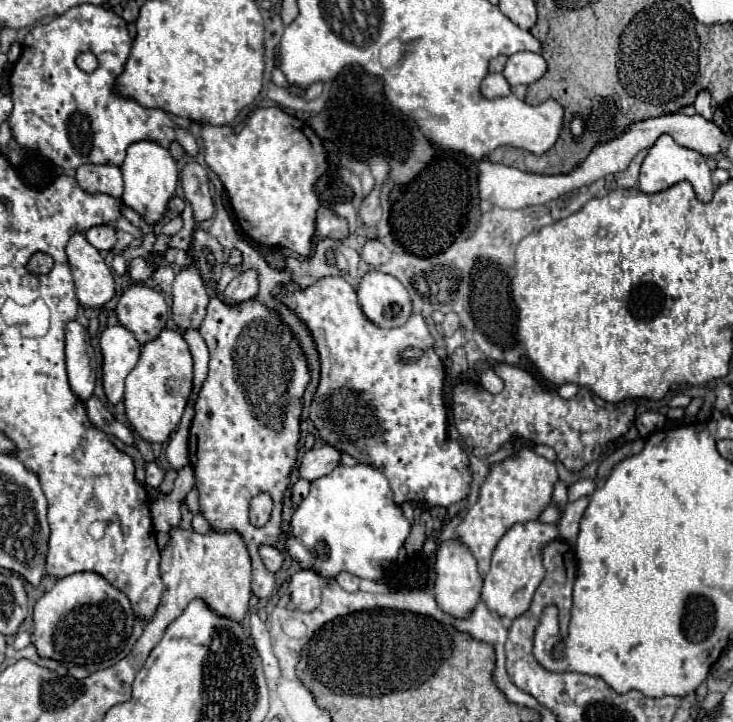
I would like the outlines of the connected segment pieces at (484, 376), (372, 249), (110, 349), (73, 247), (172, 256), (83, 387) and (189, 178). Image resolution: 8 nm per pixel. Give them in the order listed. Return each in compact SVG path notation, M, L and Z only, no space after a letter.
M487 368L487 370L483 370L483 372L479 374L479 384L481 384L485 390L489 390L491 394L497 394L497 392L503 390L501 378L499 378L491 368Z
M367 240L361 248L361 258L371 264L371 266L381 266L385 262L389 262L391 252L387 250L387 246L379 240Z
M115 324L101 332L99 346L103 352L103 388L107 400L117 404L123 398L123 382L139 360L141 344L131 330Z
M73 234L67 244L67 258L75 282L75 292L81 306L99 308L115 294L113 274L83 234Z
M169 248L169 250L163 254L163 258L169 260L169 262L171 262L173 266L177 266L177 268L183 268L183 266L191 264L189 256L187 256L183 250L173 250L173 248Z
M69 322L65 330L65 358L71 390L85 402L95 388L89 354L87 354L87 330L79 322Z
M195 160L189 162L181 172L181 186L185 192L185 200L191 202L195 224L209 220L213 216L213 200L209 192L207 170Z

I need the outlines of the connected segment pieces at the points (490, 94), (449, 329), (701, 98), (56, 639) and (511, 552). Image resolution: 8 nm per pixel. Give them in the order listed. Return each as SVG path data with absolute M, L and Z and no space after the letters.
M487 74L481 82L481 96L483 98L501 98L501 96L509 96L511 94L511 86L507 84L507 80L501 74Z
M449 312L445 314L445 320L443 320L443 334L445 336L453 336L453 332L459 328L459 316L455 312Z
M701 90L701 92L697 94L697 100L695 100L693 106L695 106L697 114L701 114L705 120L711 120L713 108L711 108L711 94L709 94L709 90Z
M77 572L57 580L53 590L37 600L33 612L33 646L41 658L75 666L99 664L123 650L133 622L135 614L131 614L123 592L95 572Z
M541 522L515 524L513 528L507 530L507 534L499 540L499 544L493 552L491 570L487 572L485 584L481 590L481 598L491 612L495 612L499 616L507 616L507 618L517 618L523 612L527 612L535 590L539 588L541 580L545 578L543 548L545 548L545 544L549 544L555 538L559 538L557 526L541 524Z

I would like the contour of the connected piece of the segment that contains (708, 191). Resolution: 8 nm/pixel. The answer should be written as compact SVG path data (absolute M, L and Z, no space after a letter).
M663 134L657 138L657 142L649 148L643 164L641 164L641 174L639 174L639 190L645 192L645 194L655 194L655 192L661 192L661 190L667 190L669 186L681 182L681 180L687 180L693 184L695 188L695 194L699 200L703 202L709 202L713 198L713 192L715 192L715 186L711 182L711 170L709 166L705 164L705 158L695 152L695 150L689 150L685 146L679 146L669 134Z

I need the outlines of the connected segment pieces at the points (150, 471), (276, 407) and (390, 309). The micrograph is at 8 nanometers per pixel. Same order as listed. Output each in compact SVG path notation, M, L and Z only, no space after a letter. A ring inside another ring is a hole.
M149 462L149 464L145 466L145 470L147 470L145 484L147 484L149 488L159 488L159 486L163 484L163 480L165 480L165 472L163 472L155 462Z
M211 298L199 334L207 342L211 356L209 374L195 402L195 418L189 432L189 460L195 470L195 486L199 490L201 514L213 530L237 530L243 536L253 560L253 594L261 600L267 600L275 590L275 576L261 562L259 546L275 546L277 538L283 534L281 510L285 492L291 486L291 470L297 460L303 394L311 380L309 364L291 328L283 324L277 312L255 300L245 300L237 306L229 306L219 298ZM261 492L267 492L273 498L273 512L271 520L263 528L257 528L249 522L249 502Z
M379 270L363 276L357 288L357 300L363 314L379 328L403 326L411 316L411 298L403 284Z

